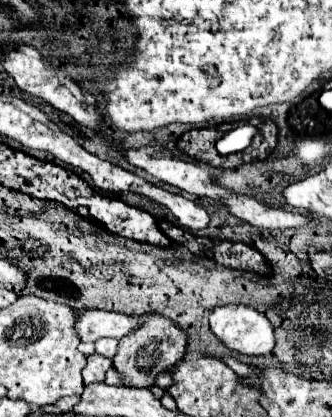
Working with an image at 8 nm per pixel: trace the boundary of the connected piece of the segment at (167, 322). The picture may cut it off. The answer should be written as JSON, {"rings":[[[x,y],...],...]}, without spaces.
{"rings":[[[150,312],[146,314],[144,322],[134,328],[128,336],[124,336],[118,342],[118,354],[114,356],[114,366],[118,372],[124,374],[124,384],[126,386],[148,386],[152,384],[152,380],[172,368],[186,352],[186,334],[166,316],[158,314],[158,312]]]}

